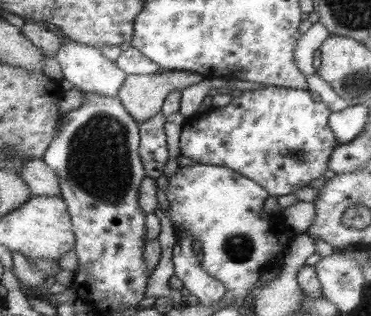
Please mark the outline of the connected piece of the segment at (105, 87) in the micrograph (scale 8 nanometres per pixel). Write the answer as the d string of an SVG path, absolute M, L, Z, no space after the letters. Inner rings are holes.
M46 22L34 23L38 26L45 26L48 31L52 31L53 34L62 38L62 47L60 47L60 50L56 51L56 55L54 55L54 58L56 58L60 64L62 79L71 82L74 88L80 90L80 92L115 96L118 89L123 85L124 79L127 77L127 74L116 66L115 61L104 58L98 49L70 41L70 39L66 38L66 35L63 35L58 28L54 28L52 24L46 24Z

